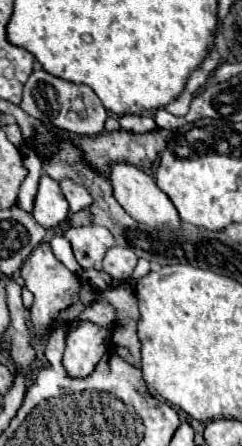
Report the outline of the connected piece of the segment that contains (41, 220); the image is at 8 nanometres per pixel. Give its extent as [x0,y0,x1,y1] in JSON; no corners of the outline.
[32,174,68,228]

